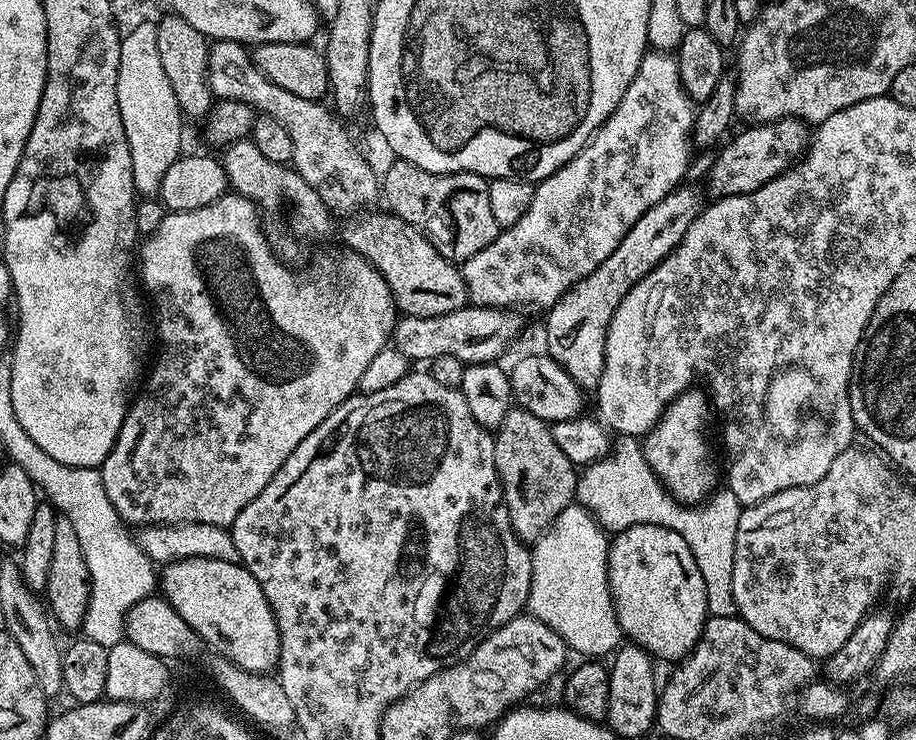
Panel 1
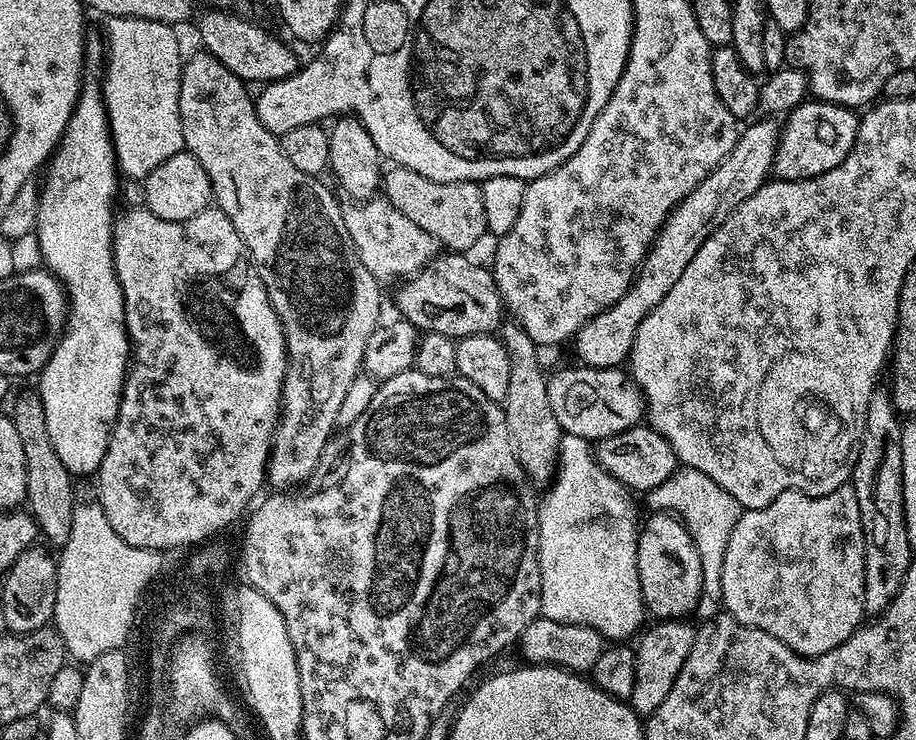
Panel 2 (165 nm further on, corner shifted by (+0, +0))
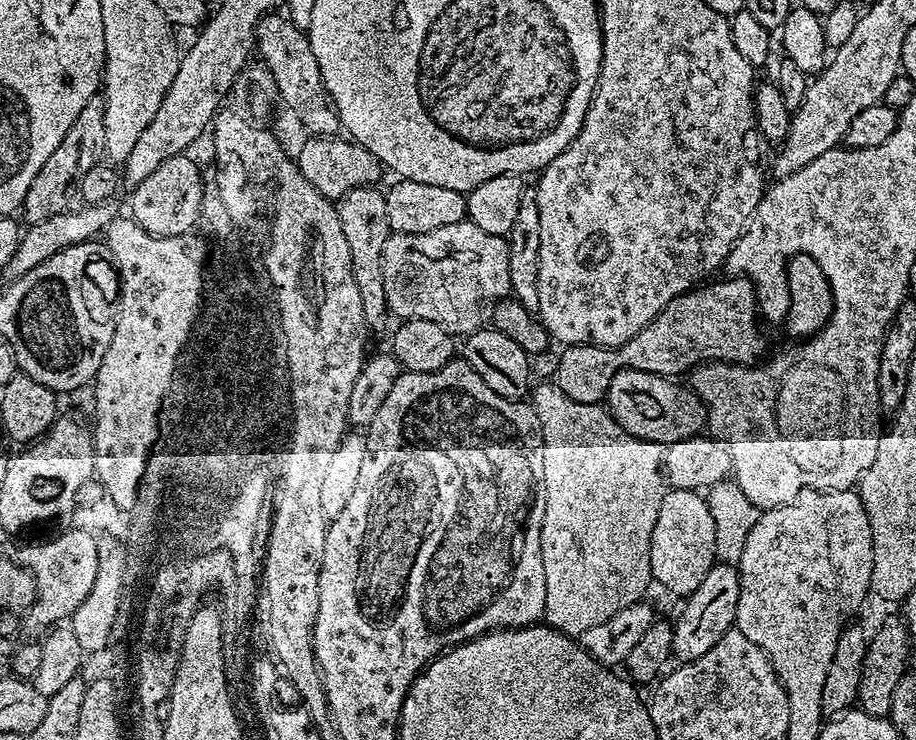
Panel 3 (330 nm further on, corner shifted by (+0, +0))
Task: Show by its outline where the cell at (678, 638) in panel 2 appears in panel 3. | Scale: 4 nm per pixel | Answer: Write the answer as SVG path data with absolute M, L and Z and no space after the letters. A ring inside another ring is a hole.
M717 562L712 565L710 574L694 590L691 596L683 601L684 609L677 614L672 624L672 655L677 661L687 662L694 658L702 658L722 634L729 632L736 623L738 610L738 590L740 589L740 573L731 564Z

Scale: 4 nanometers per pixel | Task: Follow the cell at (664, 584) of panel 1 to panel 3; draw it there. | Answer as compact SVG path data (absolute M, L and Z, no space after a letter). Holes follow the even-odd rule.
M681 488L665 491L662 506L658 506L658 522L650 538L650 568L653 581L679 598L691 596L717 563L714 546L714 518L707 499L699 491Z

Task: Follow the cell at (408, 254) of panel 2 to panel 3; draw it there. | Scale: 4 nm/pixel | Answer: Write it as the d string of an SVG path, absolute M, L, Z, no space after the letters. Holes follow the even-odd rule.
M465 218L456 224L442 226L438 230L430 230L424 236L415 236L414 234L392 234L389 235L386 246L382 250L382 278L384 279L384 289L386 290L386 302L389 309L397 312L400 318L404 320L425 320L441 324L447 332L451 332L453 337L463 338L469 332L475 332L485 323L486 308L484 312L484 303L487 300L499 302L509 295L512 291L510 286L510 262L508 261L508 241L502 236L491 236L486 234L486 230L478 230L471 220Z

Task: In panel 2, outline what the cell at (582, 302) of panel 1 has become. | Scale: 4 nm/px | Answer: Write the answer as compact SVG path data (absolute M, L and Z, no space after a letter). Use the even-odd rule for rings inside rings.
M760 118L757 124L749 123L749 128L745 127L736 139L734 150L729 156L709 176L702 178L696 189L669 214L626 295L576 331L574 345L580 355L581 365L618 368L631 357L638 326L646 314L650 314L650 310L670 294L678 278L682 278L682 270L690 266L690 258L702 250L702 242L706 242L706 238L710 238L710 234L714 234L714 230L718 230L718 226L722 226L722 222L726 222L726 218L730 218L730 214L742 206L750 194L768 183L780 141L781 125L775 122L772 118Z

